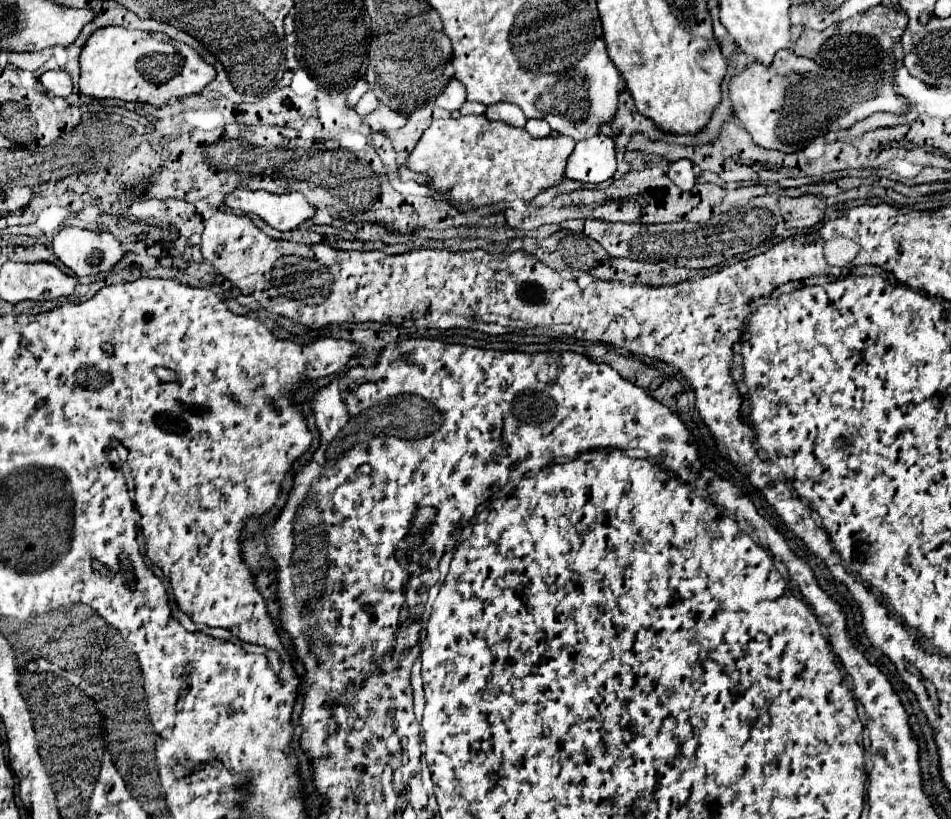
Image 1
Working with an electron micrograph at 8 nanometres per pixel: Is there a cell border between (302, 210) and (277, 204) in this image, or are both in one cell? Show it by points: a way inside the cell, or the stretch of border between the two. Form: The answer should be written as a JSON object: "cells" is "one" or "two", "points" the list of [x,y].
{"cells":"one","points":[[289,211]]}

